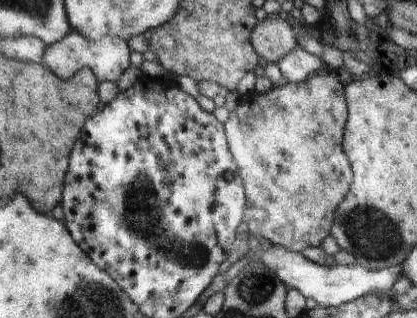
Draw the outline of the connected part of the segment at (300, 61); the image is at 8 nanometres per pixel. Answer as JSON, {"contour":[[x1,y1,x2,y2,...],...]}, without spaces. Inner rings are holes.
{"contour":[[297,46,291,52,287,52,276,65,287,82,305,82,308,80,309,74,315,74,325,65,325,62,317,56,309,54,301,46]]}

